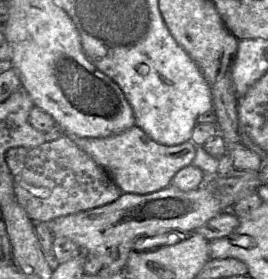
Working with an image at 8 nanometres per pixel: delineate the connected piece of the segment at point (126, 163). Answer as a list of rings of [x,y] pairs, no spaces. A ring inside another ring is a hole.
[[[133,126],[104,138],[73,137],[76,145],[106,170],[123,193],[150,194],[171,185],[176,173],[189,165],[196,155],[196,145],[186,141],[165,146],[152,140],[141,128]]]

